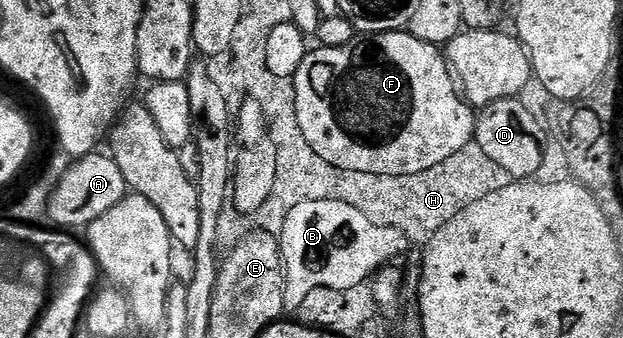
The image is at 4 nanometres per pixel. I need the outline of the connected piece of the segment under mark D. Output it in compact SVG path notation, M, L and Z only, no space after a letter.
M519 98L499 100L479 109L474 142L482 146L482 154L487 154L499 171L501 168L508 175L505 177L513 181L531 180L541 175L540 167L544 164L544 148L540 145L543 132L545 125L522 106Z

